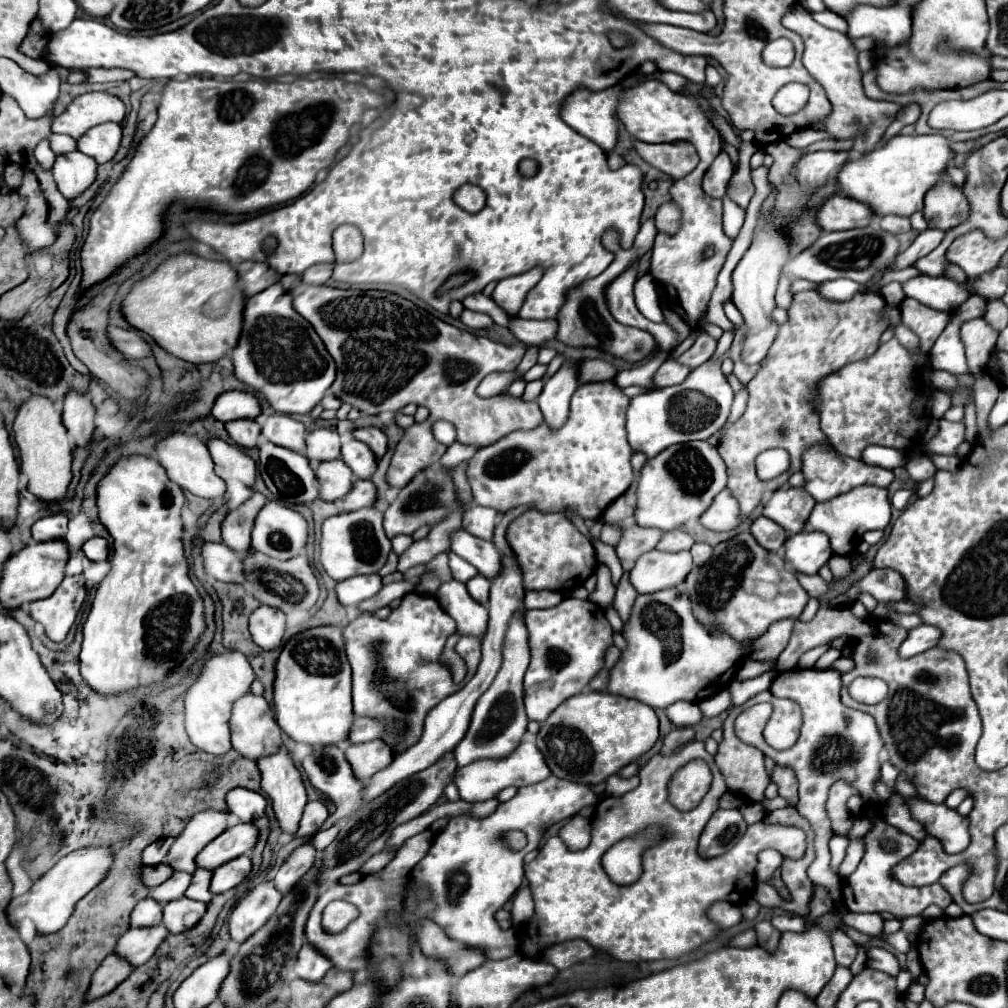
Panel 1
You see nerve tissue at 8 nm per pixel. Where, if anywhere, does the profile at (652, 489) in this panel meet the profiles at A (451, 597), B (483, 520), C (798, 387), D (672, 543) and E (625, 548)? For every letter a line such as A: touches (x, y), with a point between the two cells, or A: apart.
A: apart
B: apart
C: touches (724, 464)
D: touches (674, 528)
E: touches (647, 527)

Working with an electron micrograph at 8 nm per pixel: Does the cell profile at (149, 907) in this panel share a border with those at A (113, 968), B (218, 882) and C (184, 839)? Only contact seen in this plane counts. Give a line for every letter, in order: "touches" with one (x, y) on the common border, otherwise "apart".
A: apart
B: apart
C: apart

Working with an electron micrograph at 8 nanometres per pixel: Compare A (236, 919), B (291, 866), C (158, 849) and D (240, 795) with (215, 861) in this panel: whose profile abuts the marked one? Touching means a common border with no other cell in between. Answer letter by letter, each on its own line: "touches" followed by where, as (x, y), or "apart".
A: apart
B: apart
C: apart
D: touches (244, 821)

